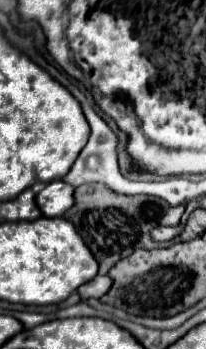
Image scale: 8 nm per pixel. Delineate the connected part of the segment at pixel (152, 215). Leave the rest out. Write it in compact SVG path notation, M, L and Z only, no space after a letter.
M83 184L75 188L75 206L65 214L85 240L89 250L99 262L99 274L107 274L113 264L121 258L127 258L137 248L159 248L157 242L151 240L149 230L163 224L177 224L185 202L179 206L169 206L165 200L157 196L123 196L109 190L105 184Z

